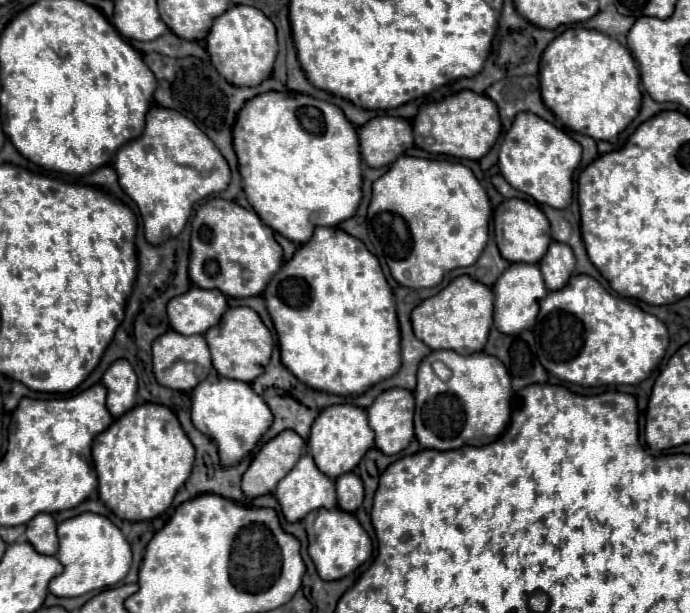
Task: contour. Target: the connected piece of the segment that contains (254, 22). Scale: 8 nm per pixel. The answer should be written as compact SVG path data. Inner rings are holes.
M232 4L226 14L220 14L214 18L214 26L210 28L210 34L206 36L206 50L210 54L210 60L214 68L236 86L258 86L262 80L266 80L272 74L272 66L278 54L278 40L276 40L276 28L262 14L262 10L254 6L242 6Z

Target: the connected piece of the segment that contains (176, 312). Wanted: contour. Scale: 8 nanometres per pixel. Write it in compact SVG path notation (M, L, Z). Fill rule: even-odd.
M190 286L186 294L172 298L167 305L170 326L184 334L204 334L210 326L216 326L226 312L226 296L220 290L202 290Z

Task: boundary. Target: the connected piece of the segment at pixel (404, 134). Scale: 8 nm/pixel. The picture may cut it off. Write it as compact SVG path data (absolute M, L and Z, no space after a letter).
M376 116L358 128L360 154L370 168L392 164L412 144L412 124L398 116Z

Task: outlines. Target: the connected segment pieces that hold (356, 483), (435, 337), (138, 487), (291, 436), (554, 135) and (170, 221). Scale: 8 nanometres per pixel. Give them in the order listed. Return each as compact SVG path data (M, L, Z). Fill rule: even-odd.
M350 472L350 474L342 474L342 478L336 478L334 482L338 492L338 508L346 512L356 512L364 500L362 480L354 472Z
M470 276L454 278L446 288L442 288L436 296L426 298L412 310L412 330L414 336L430 350L454 350L462 356L480 352L488 340L488 332L492 328L494 314L494 292Z
M144 402L134 406L130 414L116 418L112 426L108 426L102 434L94 438L92 444L92 460L98 474L98 492L100 500L120 518L124 520L150 520L160 516L174 500L174 494L180 486L184 486L190 476L194 464L194 446L186 438L176 414L162 404Z
M284 430L282 434L268 440L242 476L244 494L256 498L274 492L276 484L298 462L304 446L306 446L304 438L298 436L294 430Z
M518 114L514 126L506 132L500 148L500 174L516 190L532 196L540 204L566 208L572 202L572 174L580 164L582 146L564 130L538 118L536 114Z
M152 104L148 110L142 136L118 150L114 170L122 190L136 202L142 214L144 234L150 244L178 236L192 214L192 206L208 194L226 190L230 182L228 162L210 138L184 114L158 104Z

